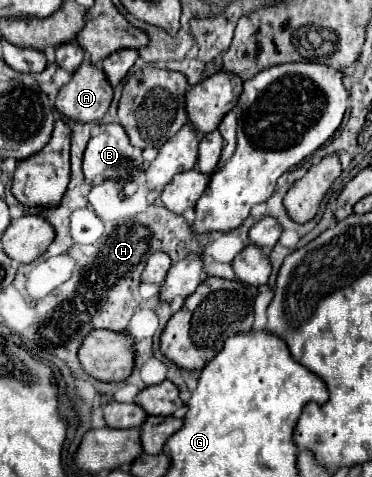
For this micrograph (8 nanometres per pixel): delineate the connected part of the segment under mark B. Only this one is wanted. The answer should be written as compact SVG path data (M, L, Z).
M98 124L84 152L84 178L94 184L96 180L114 180L114 182L134 182L140 172L144 172L142 150L132 146L122 124Z

